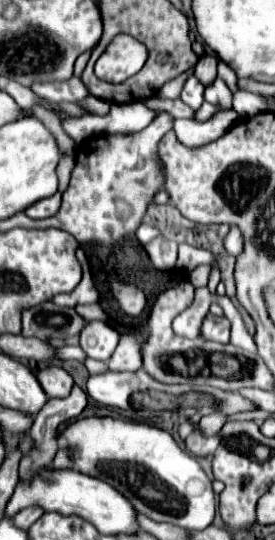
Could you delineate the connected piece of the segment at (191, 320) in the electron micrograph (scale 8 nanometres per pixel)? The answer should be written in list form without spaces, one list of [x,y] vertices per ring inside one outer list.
[[[196,288],[194,302],[174,318],[172,322],[174,332],[184,338],[198,338],[202,320],[208,314],[208,308],[212,302],[214,302],[214,296],[210,296],[208,288]]]

